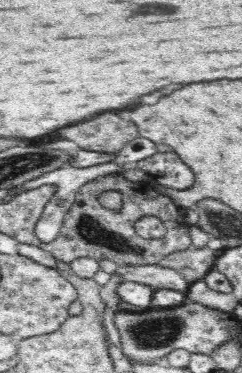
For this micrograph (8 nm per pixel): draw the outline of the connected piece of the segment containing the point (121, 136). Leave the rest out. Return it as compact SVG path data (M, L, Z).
M101 112L93 120L85 120L57 132L83 150L112 155L123 150L131 140L140 137L136 124L123 120L113 112Z

